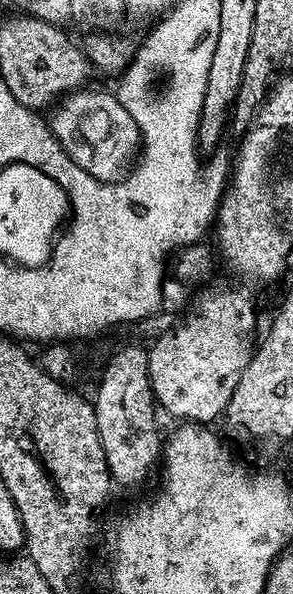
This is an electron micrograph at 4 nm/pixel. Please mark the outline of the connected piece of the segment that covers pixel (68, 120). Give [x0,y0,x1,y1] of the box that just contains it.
[48,88,140,182]

